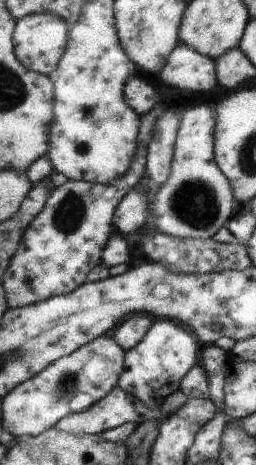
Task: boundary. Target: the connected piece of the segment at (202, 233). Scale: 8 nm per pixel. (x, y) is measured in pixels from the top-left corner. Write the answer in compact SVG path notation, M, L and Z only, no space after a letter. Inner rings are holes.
M200 105L182 109L182 127L177 141L173 176L160 185L155 203L155 217L150 217L145 233L162 230L179 238L207 240L226 228L237 208L237 193L233 182L217 162L216 113L211 107Z

